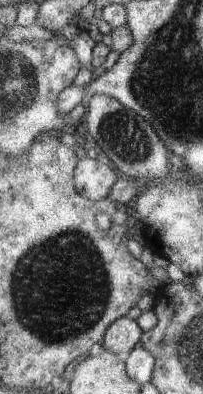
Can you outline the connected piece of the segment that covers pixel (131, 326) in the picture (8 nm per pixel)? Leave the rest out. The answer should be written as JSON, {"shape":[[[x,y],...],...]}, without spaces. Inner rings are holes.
{"shape":[[[129,316],[121,317],[113,321],[112,326],[108,328],[101,340],[101,346],[126,357],[140,344],[143,333],[144,330],[136,320],[132,320]]]}

